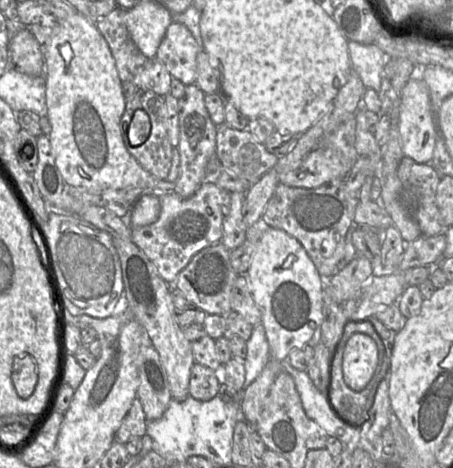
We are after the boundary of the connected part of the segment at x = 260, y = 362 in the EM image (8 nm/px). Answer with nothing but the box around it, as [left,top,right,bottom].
[243,324,270,390]

